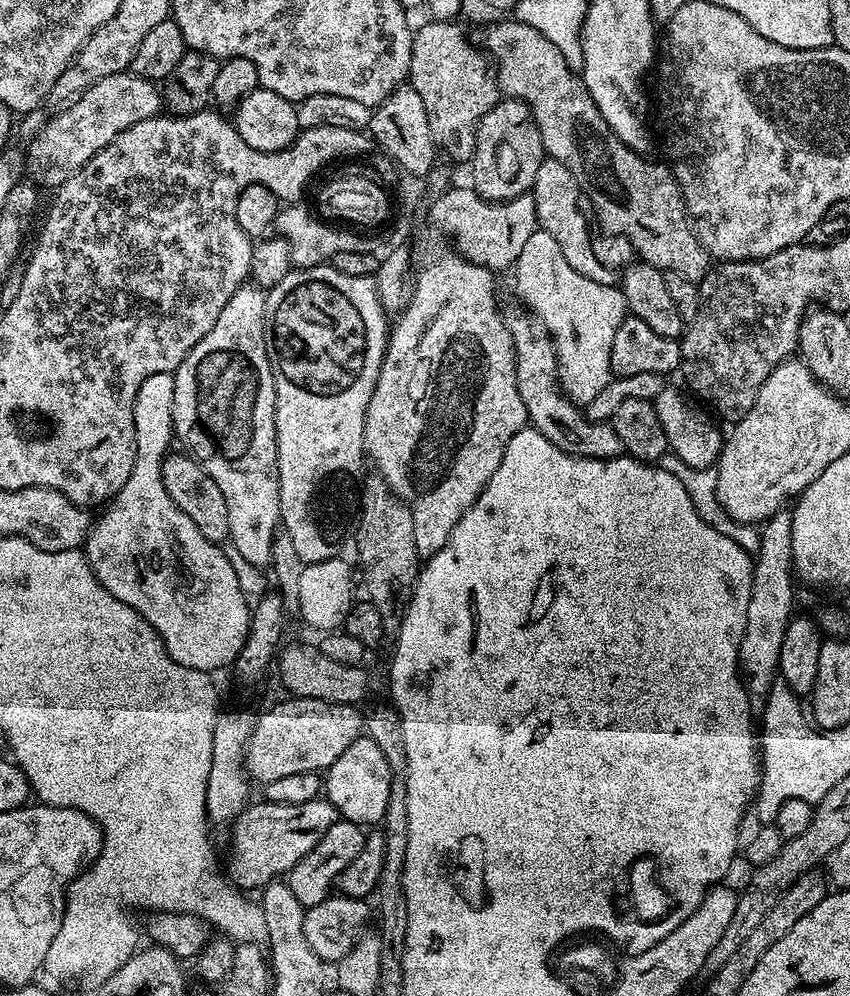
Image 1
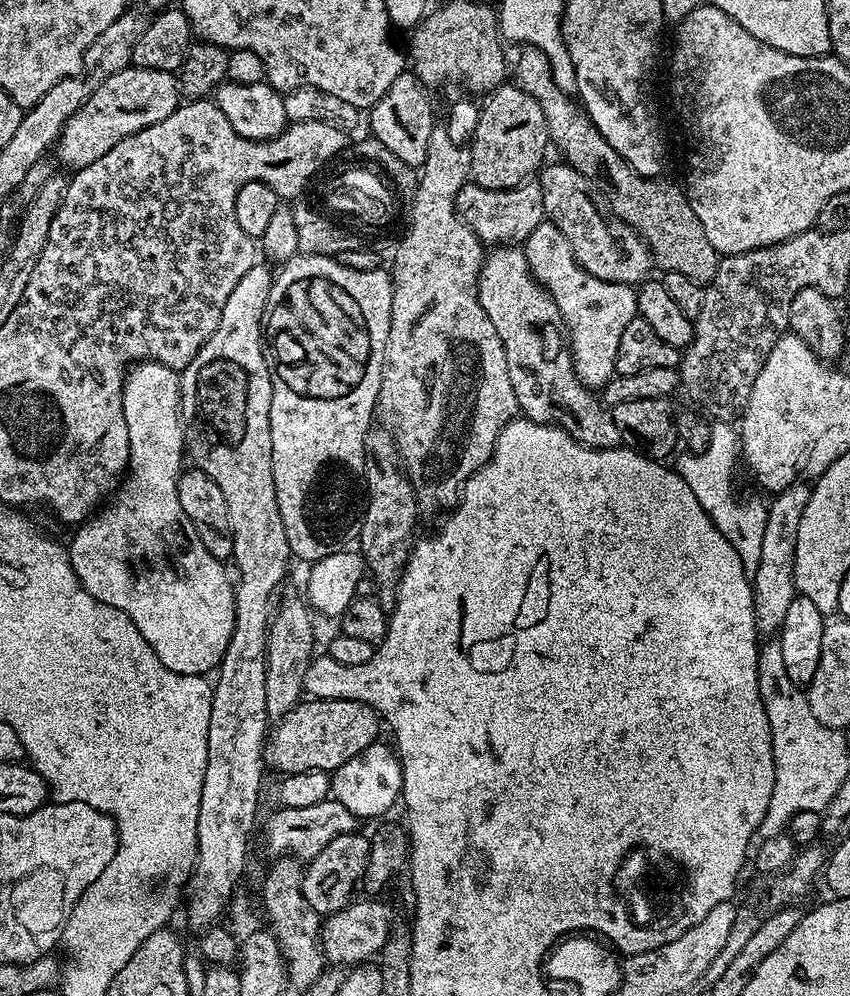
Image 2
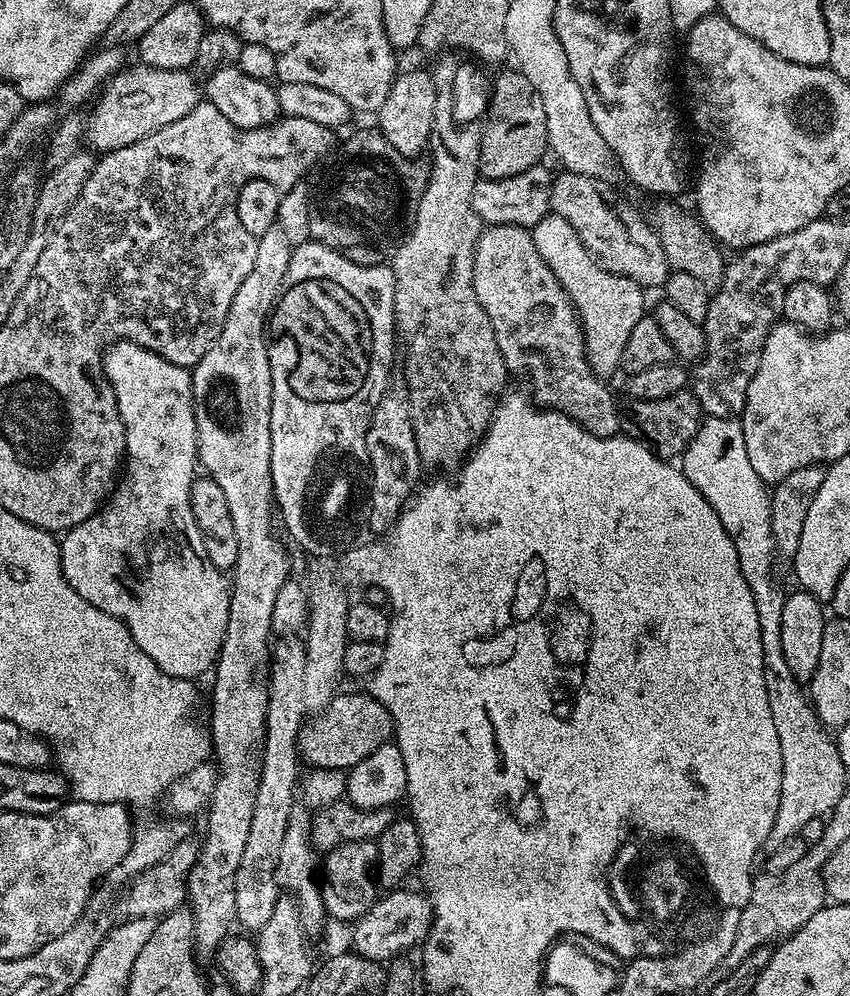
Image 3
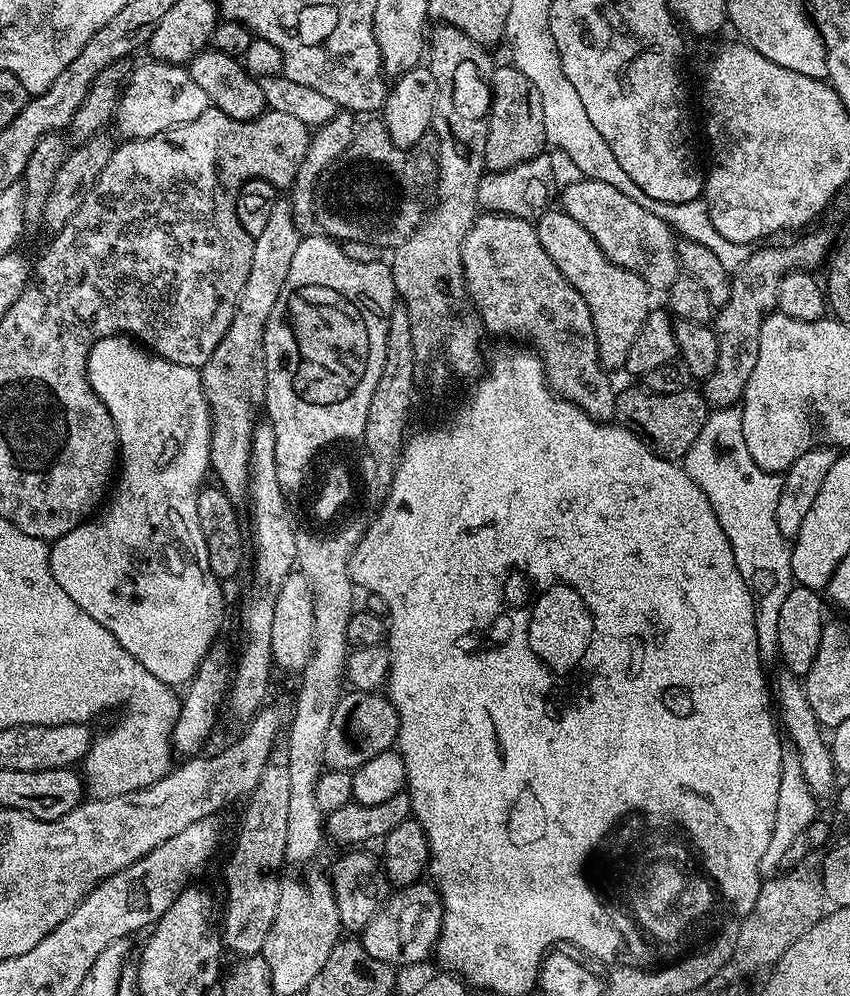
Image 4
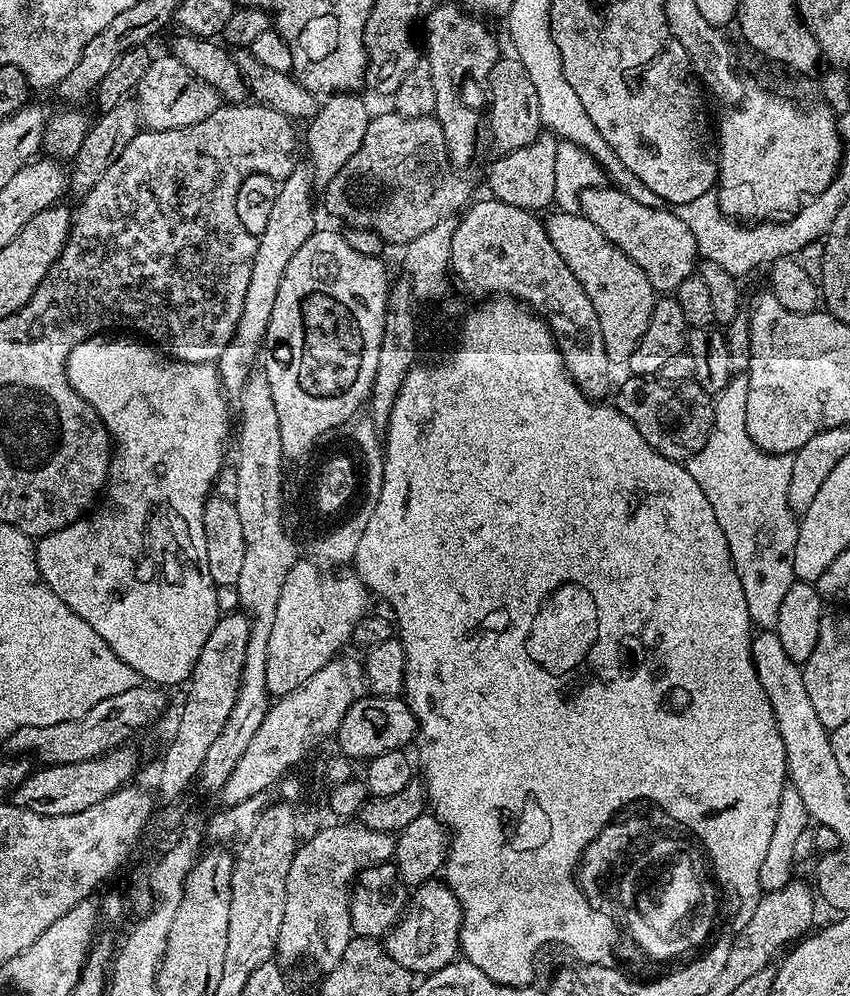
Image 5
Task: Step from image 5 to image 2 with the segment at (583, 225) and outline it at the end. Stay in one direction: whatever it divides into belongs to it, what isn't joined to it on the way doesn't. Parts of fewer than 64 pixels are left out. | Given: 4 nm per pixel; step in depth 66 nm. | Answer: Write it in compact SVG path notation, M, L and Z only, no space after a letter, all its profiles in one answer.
M545 222L534 226L534 234L530 234L522 247L532 277L551 294L564 319L566 339L572 349L578 378L588 388L603 389L616 375L618 338L622 338L626 326L638 315L637 289L631 284L602 282L602 278L594 278L594 274L587 272L574 258L570 242L566 242L562 230L553 224Z

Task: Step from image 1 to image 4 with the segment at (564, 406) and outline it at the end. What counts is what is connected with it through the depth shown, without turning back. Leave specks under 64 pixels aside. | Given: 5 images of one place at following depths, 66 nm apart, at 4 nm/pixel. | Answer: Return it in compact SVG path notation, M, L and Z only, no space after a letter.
M484 212L477 215L474 226L470 226L470 230L466 234L464 244L462 245L462 264L464 266L464 281L468 287L468 298L472 301L485 329L488 328L496 336L525 336L526 339L532 340L531 347L538 353L540 361L544 364L544 372L548 376L548 385L559 396L564 397L574 406L578 406L592 420L608 422L616 415L616 393L617 389L612 388L612 380L606 369L600 364L600 355L598 354L598 342L594 334L594 318L590 314L590 306L586 306L586 298L582 298L582 294L578 290L574 290L574 286L570 286L570 282L566 282L566 274L562 274L562 270L558 270L558 266L554 266L554 258L550 258L550 254L546 254L546 250L542 250L542 242L538 242L538 234L533 221L523 220L517 216L507 216L501 212Z

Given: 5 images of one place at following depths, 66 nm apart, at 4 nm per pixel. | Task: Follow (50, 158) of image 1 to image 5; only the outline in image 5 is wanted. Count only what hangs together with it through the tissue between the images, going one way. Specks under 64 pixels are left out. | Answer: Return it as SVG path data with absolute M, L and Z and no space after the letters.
M171 54L157 55L152 61L150 70L142 74L142 82L138 82L134 93L134 103L140 112L140 123L145 129L174 130L194 126L194 122L202 122L202 118L210 118L214 110L222 107L220 95L202 78L190 74L182 62L178 62Z

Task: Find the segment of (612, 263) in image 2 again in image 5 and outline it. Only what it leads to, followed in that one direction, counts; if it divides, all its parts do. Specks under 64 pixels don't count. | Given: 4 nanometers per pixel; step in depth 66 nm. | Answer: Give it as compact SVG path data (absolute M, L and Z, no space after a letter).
M597 186L582 190L579 213L590 218L590 222L594 222L594 226L598 226L622 254L629 256L644 271L652 291L657 294L675 293L676 288L697 271L698 249L694 234L690 234L690 226L667 207L654 210L642 206L642 202L634 202L634 198L620 188Z

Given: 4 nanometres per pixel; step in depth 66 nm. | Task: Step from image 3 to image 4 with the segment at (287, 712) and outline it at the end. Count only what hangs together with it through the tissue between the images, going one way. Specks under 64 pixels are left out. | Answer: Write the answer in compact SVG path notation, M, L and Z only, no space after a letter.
M273 755L258 786L247 797L244 821L232 848L232 857L224 870L224 884L228 887L228 905L222 916L222 940L237 957L254 956L264 951L266 934L274 926L278 914L278 894L282 873L286 868L286 833L290 819L290 770L288 757Z

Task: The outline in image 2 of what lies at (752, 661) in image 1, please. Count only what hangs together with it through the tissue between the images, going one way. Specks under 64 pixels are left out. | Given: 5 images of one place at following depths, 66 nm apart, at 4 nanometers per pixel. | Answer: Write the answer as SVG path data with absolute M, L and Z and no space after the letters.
M797 482L775 493L767 505L766 534L762 538L761 561L758 570L752 574L752 605L755 608L757 631L765 636L773 635L786 618L787 607L796 595L793 582L794 553L798 542L798 525L802 523L802 513L806 502L810 502L811 487Z

